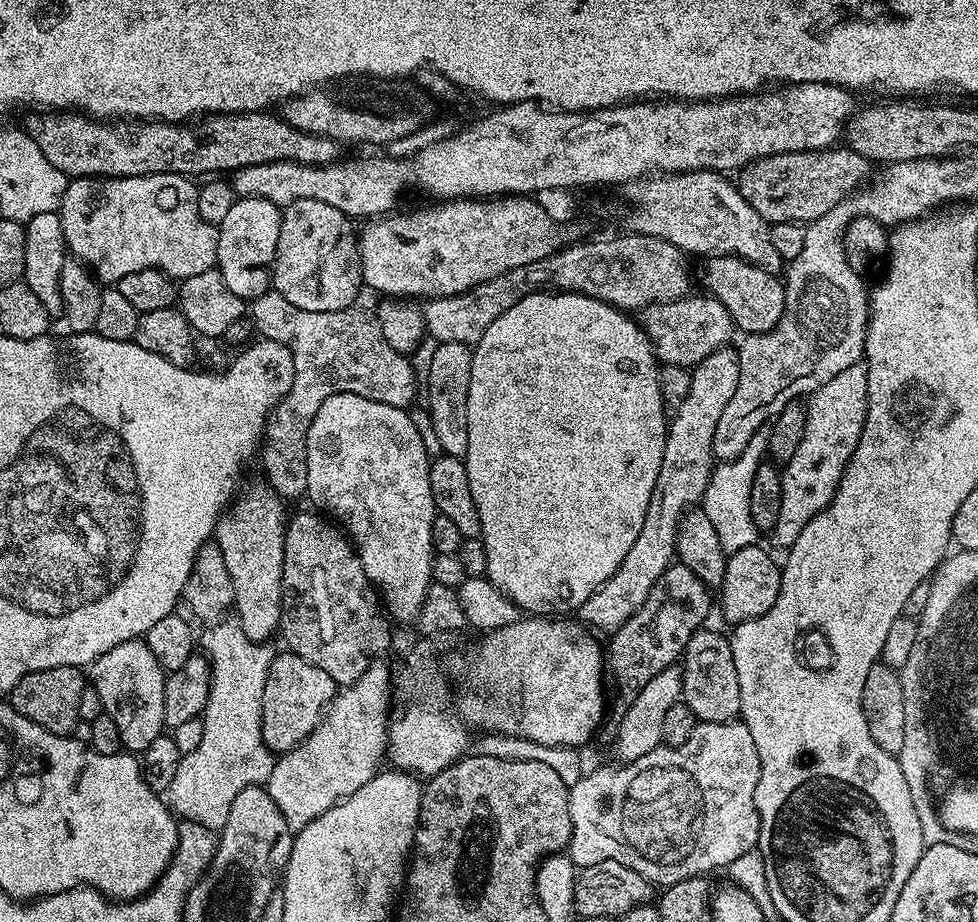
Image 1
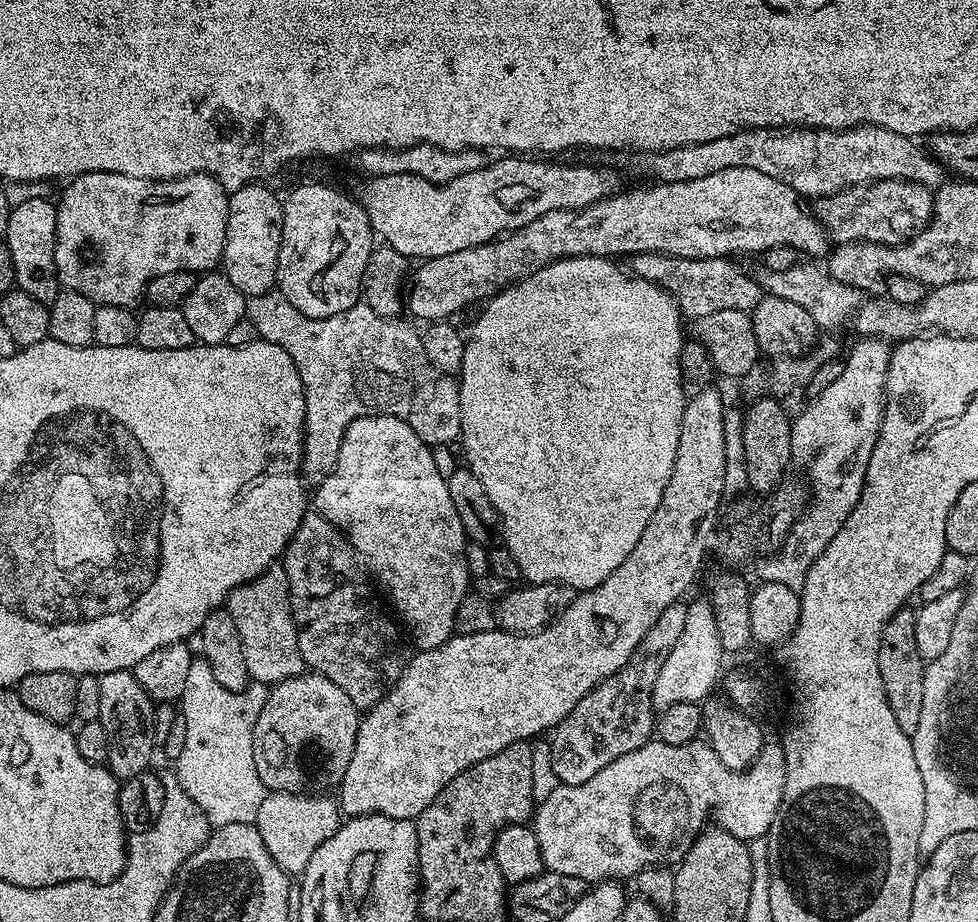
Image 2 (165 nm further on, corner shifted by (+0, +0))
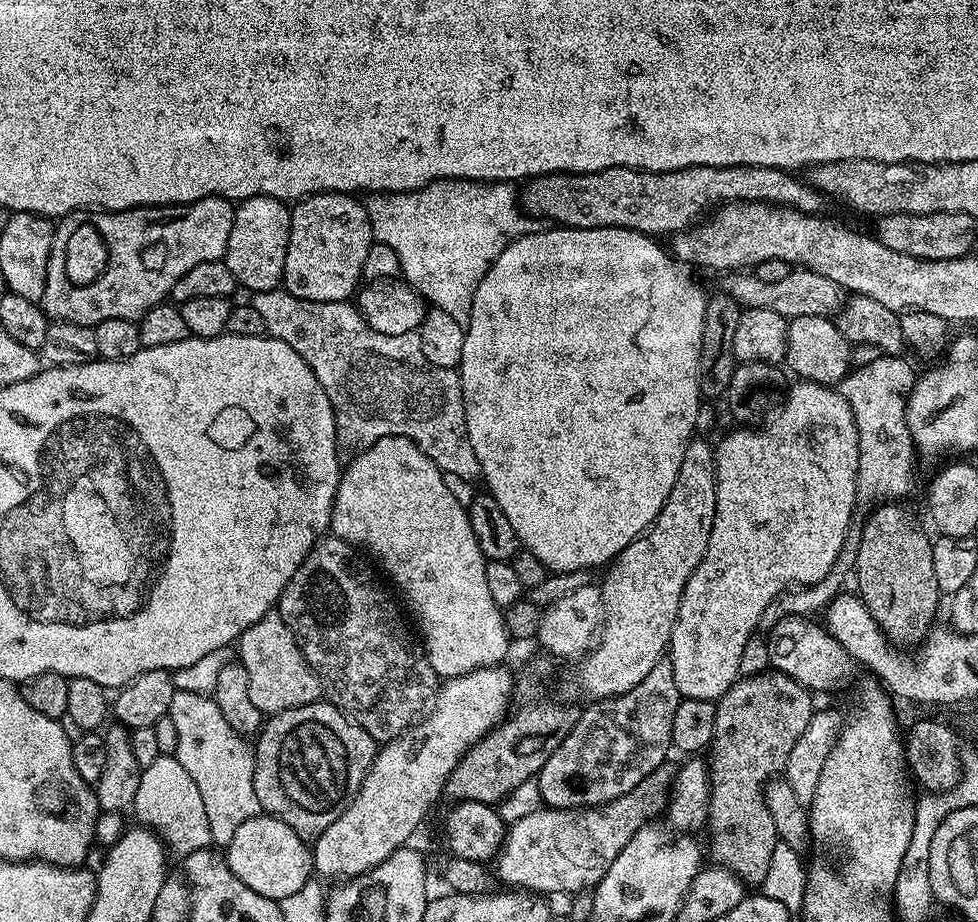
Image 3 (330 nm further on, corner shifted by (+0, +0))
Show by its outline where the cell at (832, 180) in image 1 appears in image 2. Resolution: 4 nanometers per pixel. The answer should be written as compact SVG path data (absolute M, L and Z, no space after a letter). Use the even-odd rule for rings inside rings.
M873 180L870 184L856 184L847 189L847 196L848 204L832 204L836 202L828 198L815 201L815 215L836 244L867 242L904 246L917 232L923 232L933 217L933 189L912 180Z

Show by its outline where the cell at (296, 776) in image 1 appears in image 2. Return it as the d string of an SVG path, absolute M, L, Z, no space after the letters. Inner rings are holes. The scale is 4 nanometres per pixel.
M268 792L265 795L262 806L258 806L254 823L258 834L262 834L266 850L270 850L270 858L278 862L282 871L289 874L304 873L306 862L314 858L314 850L318 850L318 846L322 846L322 842L326 842L326 838L333 836L340 828L340 806L330 797L328 794L299 792Z

